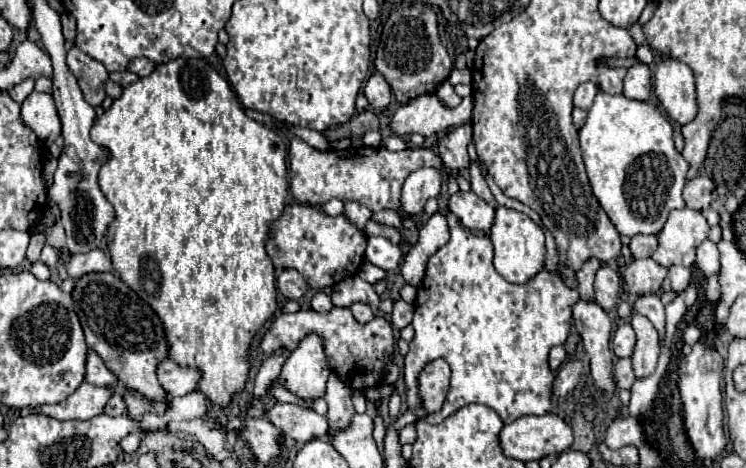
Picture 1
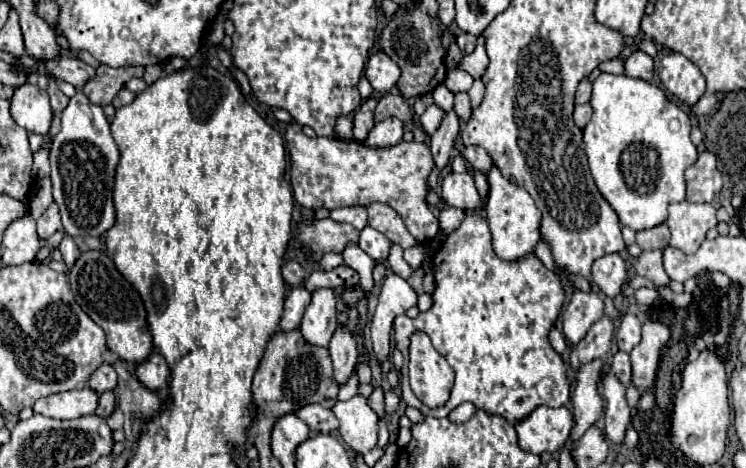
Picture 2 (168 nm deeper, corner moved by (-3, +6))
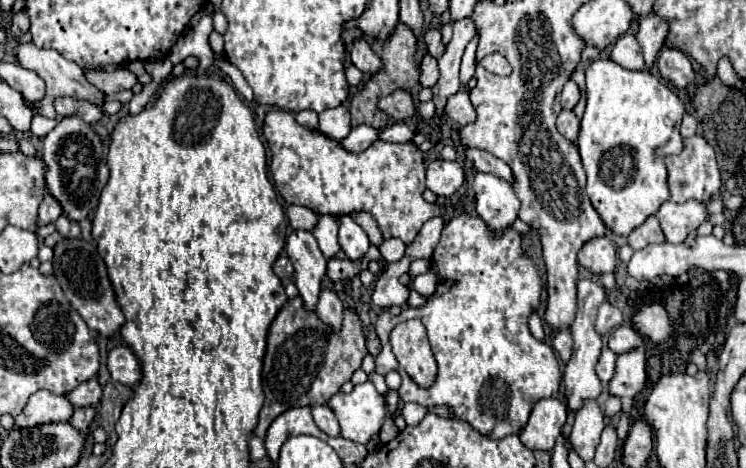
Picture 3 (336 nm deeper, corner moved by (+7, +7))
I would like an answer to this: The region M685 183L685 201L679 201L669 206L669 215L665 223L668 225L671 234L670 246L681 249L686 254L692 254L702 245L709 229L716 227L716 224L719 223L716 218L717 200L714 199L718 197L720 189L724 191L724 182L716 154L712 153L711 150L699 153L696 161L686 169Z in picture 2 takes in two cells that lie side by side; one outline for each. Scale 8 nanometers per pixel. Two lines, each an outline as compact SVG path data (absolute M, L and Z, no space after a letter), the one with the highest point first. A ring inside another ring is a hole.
M702 151L696 161L685 172L686 201L691 203L716 203L720 189L724 191L722 172L719 170L716 154Z
M685 200L670 205L665 221L671 234L670 246L681 249L686 254L695 253L704 242L709 229L719 223L716 212L716 203L691 203Z

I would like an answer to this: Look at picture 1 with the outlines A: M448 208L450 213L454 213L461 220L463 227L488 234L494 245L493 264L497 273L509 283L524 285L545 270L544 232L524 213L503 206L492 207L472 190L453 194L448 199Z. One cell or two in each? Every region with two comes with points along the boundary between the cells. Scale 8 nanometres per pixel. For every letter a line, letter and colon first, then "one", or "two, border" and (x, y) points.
A: two, border (496, 208), (494, 220), (488, 234)

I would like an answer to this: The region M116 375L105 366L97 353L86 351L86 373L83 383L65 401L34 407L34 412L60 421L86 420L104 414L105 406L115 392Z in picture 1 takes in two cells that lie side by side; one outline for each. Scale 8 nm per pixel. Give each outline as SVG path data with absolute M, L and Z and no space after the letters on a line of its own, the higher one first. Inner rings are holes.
M88 348L86 351L86 373L84 381L96 386L117 387L116 375L105 366L97 353Z
M83 381L65 401L34 407L34 412L60 421L92 419L104 414L105 406L115 390L115 387L96 386Z

